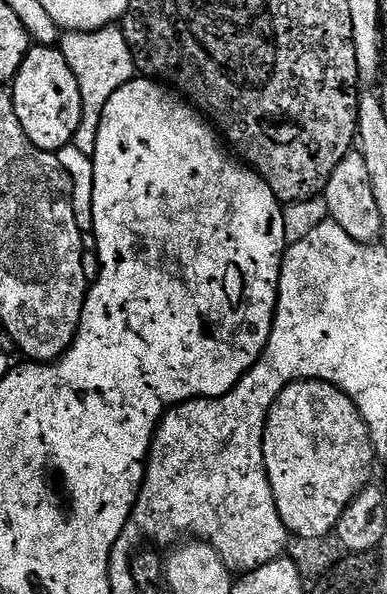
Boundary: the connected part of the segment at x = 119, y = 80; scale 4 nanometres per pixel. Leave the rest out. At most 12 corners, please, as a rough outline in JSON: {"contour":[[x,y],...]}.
{"contour":[[125,30],[67,31],[60,50],[98,115],[135,78]]}

